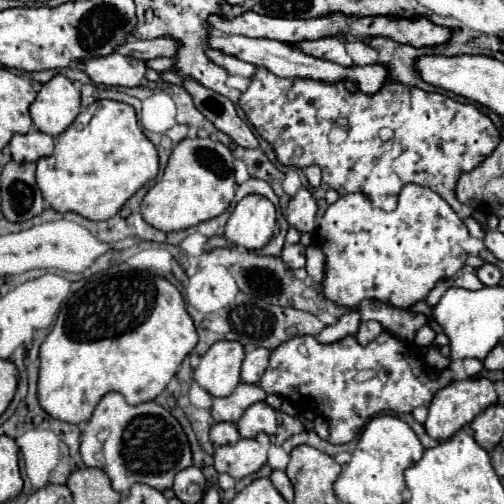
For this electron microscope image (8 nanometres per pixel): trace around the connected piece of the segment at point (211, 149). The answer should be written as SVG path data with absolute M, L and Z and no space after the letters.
M184 138L170 154L162 180L144 196L140 212L150 226L162 232L184 230L220 216L230 206L234 192L234 156L230 148L212 138Z

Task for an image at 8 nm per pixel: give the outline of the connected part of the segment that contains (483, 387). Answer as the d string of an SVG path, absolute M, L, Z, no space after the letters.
M466 378L466 380L450 382L448 386L440 388L434 394L434 398L428 406L428 418L424 422L424 428L426 428L428 436L434 440L448 440L464 424L472 422L482 410L486 410L488 406L492 406L496 402L498 402L498 396L494 390L494 382L490 382L488 378Z

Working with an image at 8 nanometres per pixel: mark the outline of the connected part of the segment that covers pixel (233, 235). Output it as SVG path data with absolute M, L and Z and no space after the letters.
M244 196L226 222L226 238L248 250L266 246L276 228L276 208L264 196Z

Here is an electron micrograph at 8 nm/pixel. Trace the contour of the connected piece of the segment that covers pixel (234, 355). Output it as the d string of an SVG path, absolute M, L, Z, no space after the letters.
M230 340L216 342L202 356L200 366L194 370L194 380L212 396L230 396L230 392L240 384L244 356L242 344Z

